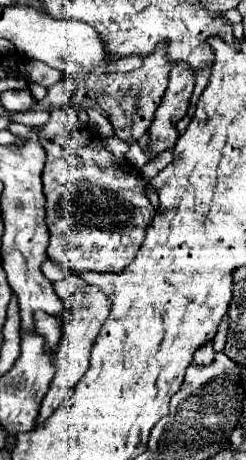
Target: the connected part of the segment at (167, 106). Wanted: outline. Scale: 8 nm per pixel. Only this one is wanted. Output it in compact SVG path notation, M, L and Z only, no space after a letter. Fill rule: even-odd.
M177 62L169 74L169 86L165 90L165 96L155 110L153 126L149 128L151 134L151 146L149 154L151 158L163 152L165 148L173 146L179 138L179 132L175 130L177 122L185 116L189 98L195 88L195 76L197 70L187 62Z

